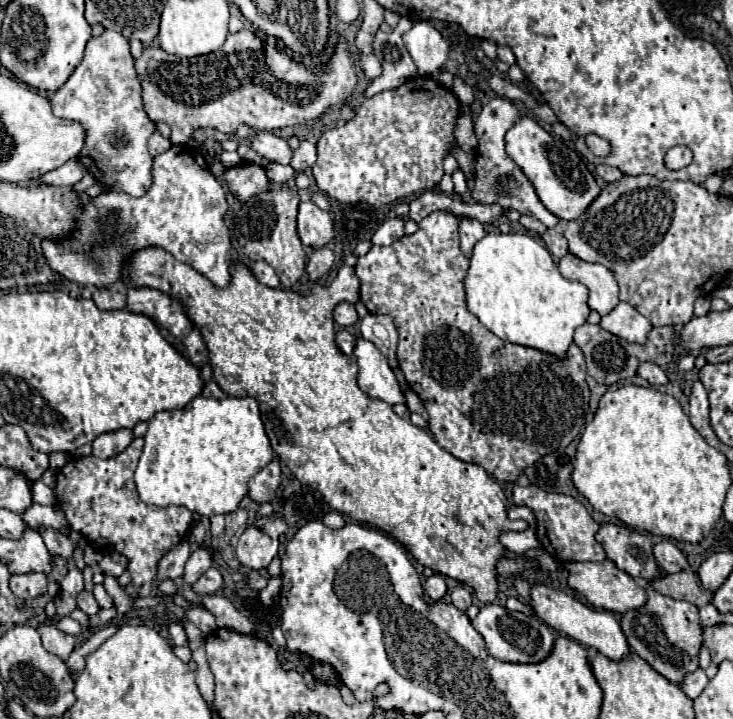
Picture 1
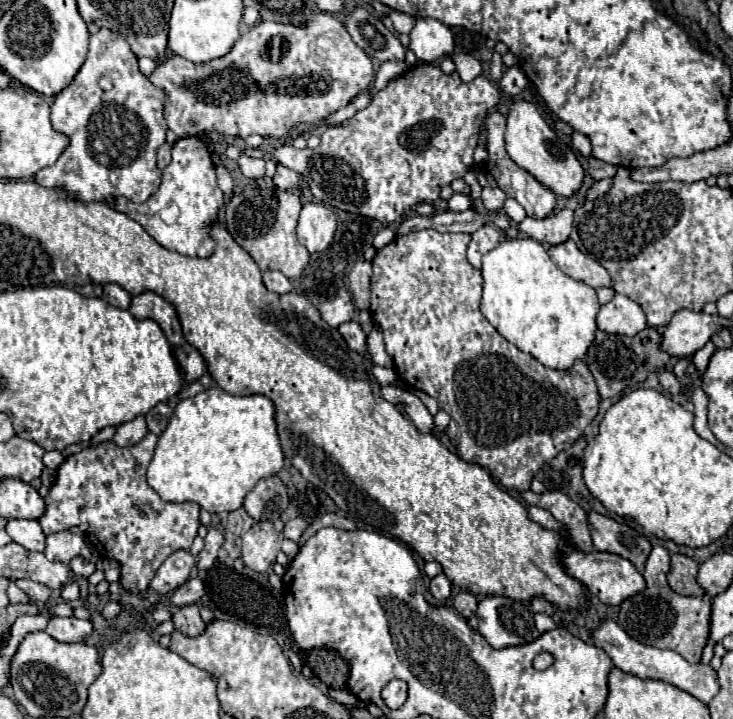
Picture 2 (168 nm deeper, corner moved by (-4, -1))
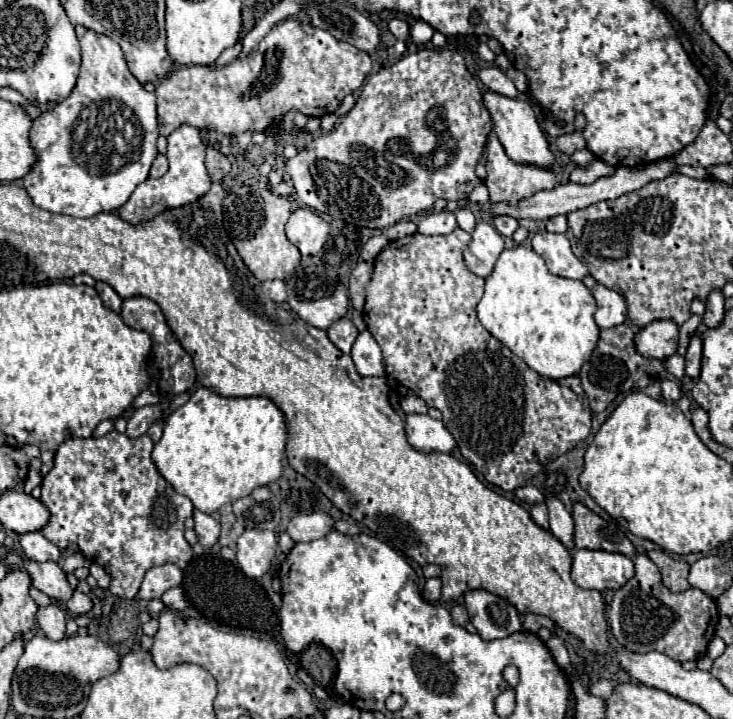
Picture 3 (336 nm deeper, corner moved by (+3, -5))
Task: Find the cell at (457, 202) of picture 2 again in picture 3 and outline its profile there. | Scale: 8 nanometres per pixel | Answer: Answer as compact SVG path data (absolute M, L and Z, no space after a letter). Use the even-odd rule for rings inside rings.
M451 211L441 213L429 213L419 221L419 233L421 235L447 235L457 227L457 219Z

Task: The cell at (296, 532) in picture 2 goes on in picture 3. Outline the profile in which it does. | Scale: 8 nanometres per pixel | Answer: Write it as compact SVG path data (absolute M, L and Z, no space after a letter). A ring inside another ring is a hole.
M315 511L309 515L297 515L289 521L287 533L293 541L313 541L333 531L333 517L325 511Z

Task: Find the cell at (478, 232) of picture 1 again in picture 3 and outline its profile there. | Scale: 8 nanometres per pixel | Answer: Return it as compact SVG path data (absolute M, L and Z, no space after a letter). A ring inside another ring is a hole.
M477 223L475 231L471 233L473 239L469 247L465 249L465 265L479 277L489 277L493 271L493 265L501 251L505 249L503 237L497 233L497 229L489 223Z

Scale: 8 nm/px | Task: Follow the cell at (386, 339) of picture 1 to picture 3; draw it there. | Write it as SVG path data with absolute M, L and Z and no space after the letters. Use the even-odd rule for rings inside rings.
M361 331L355 339L355 345L351 349L353 363L357 367L357 373L363 377L381 377L385 375L385 365L381 359L381 347L373 339L369 331Z

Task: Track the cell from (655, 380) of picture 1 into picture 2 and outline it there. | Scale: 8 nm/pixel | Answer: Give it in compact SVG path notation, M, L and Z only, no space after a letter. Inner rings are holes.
M662 371L662 373L658 375L658 381L660 381L660 385L664 387L664 391L668 391L670 395L678 395L678 393L680 393L680 383L676 381L674 373Z

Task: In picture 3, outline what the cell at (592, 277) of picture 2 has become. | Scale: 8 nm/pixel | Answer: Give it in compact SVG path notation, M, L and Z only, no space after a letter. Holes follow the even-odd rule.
M535 233L531 239L531 247L537 255L547 261L547 267L553 275L567 277L567 279L583 279L589 275L589 269L573 255L571 243L565 235L559 233Z

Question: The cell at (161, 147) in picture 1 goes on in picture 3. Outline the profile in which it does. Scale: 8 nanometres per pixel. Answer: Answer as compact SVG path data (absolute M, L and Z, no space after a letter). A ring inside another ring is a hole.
M157 155L157 159L151 165L151 173L149 177L161 177L167 173L167 157L165 155Z

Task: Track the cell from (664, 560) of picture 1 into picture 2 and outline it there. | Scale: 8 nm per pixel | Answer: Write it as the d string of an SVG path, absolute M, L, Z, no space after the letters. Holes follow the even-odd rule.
M654 547L644 569L646 589L632 599L620 605L618 623L624 631L644 643L658 649L672 649L680 653L688 663L700 663L702 649L708 641L711 619L711 598L704 594L699 597L676 595L667 583L667 573L670 571L670 551L666 547Z

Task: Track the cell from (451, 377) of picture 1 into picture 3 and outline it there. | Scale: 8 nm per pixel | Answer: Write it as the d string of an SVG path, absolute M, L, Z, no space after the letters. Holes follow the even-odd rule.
M463 229L439 237L413 233L385 247L375 259L363 317L369 333L383 351L391 391L399 397L415 393L427 407L439 409L443 425L455 437L461 455L489 483L503 491L515 491L527 485L549 461L567 453L589 435L591 409L577 375L561 381L541 379L481 325L475 307L483 297L485 279L471 273L463 261L463 249L469 245L469 237Z

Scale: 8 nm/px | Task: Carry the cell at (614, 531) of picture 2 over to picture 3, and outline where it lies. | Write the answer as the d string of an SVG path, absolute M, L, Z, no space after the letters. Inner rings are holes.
M575 503L571 515L575 523L575 535L573 535L575 549L603 549L623 553L627 557L635 553L633 543L615 523L609 525L597 513L587 509L583 503Z

